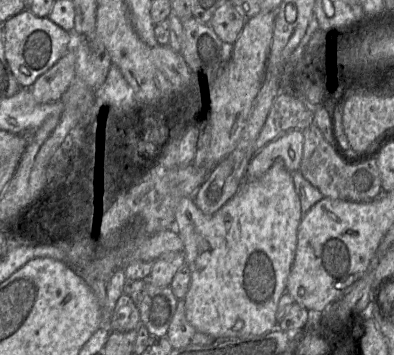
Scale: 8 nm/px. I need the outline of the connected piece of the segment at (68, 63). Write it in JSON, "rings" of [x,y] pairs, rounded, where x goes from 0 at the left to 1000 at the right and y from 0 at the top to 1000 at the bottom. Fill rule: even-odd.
{"rings":[[[175,90],[175,96],[178,96],[178,118],[173,121],[173,141],[165,146],[165,152],[122,200],[102,211],[81,242],[76,242],[74,248],[53,248],[53,251],[76,251],[89,285],[96,293],[142,287],[152,282],[157,265],[170,254],[170,248],[190,220],[193,135],[203,118],[203,99],[211,96],[188,90]]]}

